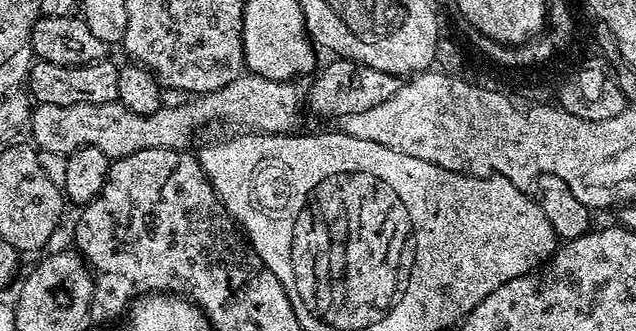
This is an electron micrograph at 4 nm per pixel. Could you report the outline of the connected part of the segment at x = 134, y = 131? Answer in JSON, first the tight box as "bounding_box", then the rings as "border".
{"bounding_box":[30,72,304,159],"border":[[[243,72],[238,79],[232,80],[218,91],[208,91],[191,97],[191,102],[182,102],[179,106],[163,104],[160,109],[151,114],[137,114],[123,106],[121,102],[109,102],[108,104],[72,104],[61,106],[60,104],[38,104],[33,107],[32,128],[30,136],[33,145],[38,150],[61,154],[63,156],[76,152],[85,146],[100,148],[110,159],[123,158],[132,152],[140,152],[144,148],[168,148],[169,150],[186,150],[189,142],[193,140],[194,133],[201,126],[209,122],[231,122],[246,132],[255,134],[288,134],[299,129],[298,113],[304,110],[304,94],[294,87],[293,81],[277,82],[268,80],[259,74]]]}

